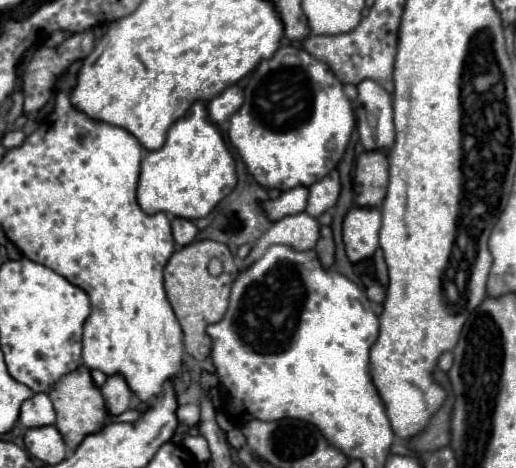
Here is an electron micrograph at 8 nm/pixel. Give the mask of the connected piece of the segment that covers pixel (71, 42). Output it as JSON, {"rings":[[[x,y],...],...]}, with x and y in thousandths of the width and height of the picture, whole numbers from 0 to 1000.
{"rings":[[[159,66],[159,71],[143,71],[132,83],[124,83],[120,96],[112,100],[85,100],[78,109],[66,113],[62,130],[54,135],[50,152],[47,152],[47,177],[43,177],[43,199],[47,199],[47,237],[50,241],[70,241],[74,233],[81,233],[89,224],[89,216],[105,203],[109,190],[109,173],[116,169],[120,156],[128,156],[128,147],[151,130],[151,126],[167,126],[182,105],[182,71],[178,66]]]}

